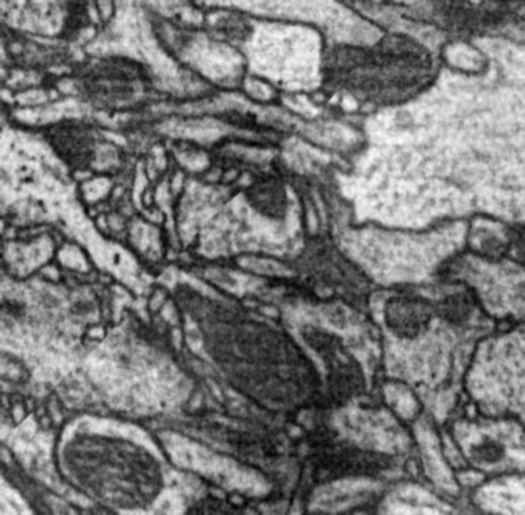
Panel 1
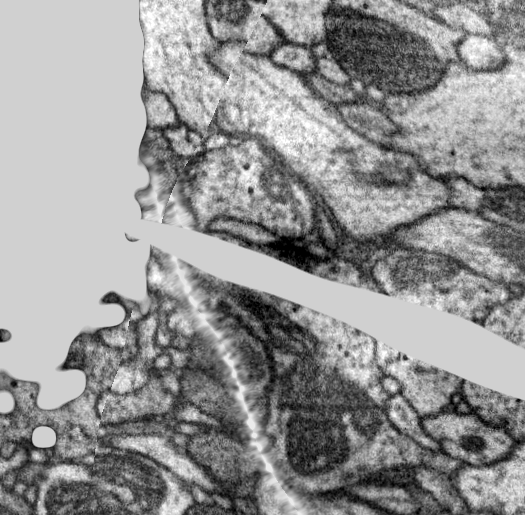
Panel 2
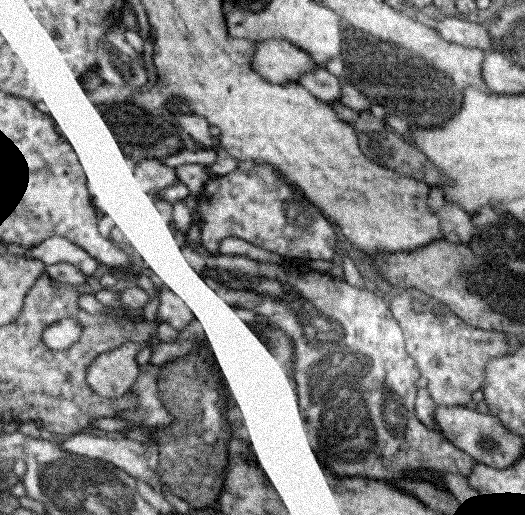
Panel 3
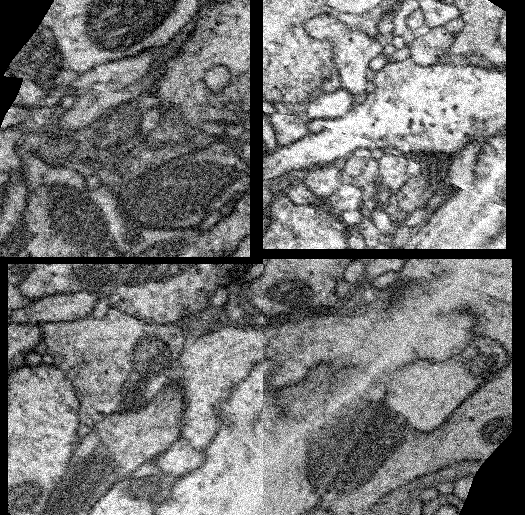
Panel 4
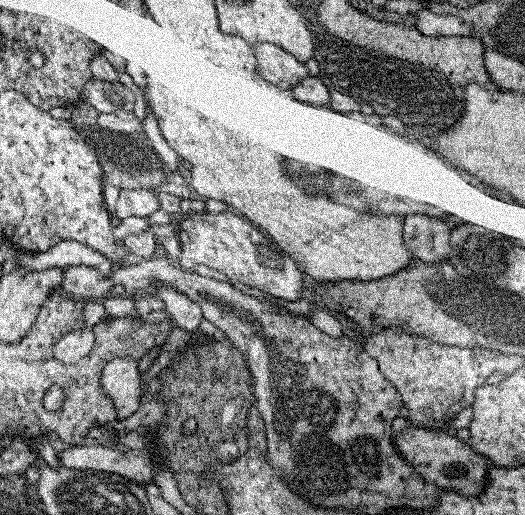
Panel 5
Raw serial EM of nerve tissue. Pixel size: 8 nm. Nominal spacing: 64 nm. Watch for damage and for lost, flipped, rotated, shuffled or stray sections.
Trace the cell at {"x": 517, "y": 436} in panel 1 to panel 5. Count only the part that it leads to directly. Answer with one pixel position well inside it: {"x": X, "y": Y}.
{"x": 450, "y": 465}

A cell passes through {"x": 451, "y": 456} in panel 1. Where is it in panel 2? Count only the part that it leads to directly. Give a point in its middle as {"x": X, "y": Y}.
{"x": 404, "y": 418}

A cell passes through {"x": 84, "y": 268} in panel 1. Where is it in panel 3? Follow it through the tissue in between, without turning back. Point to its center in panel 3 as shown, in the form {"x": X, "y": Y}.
{"x": 52, "y": 251}

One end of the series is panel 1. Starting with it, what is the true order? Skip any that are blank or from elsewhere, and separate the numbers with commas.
1, 4, 2, 3, 5

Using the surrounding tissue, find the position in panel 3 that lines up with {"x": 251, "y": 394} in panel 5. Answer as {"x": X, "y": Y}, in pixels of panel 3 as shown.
{"x": 284, "y": 360}

